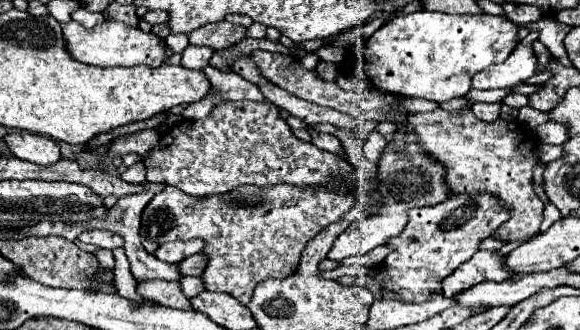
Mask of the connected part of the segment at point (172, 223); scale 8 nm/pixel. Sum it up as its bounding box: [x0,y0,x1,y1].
[141,184,353,304]

